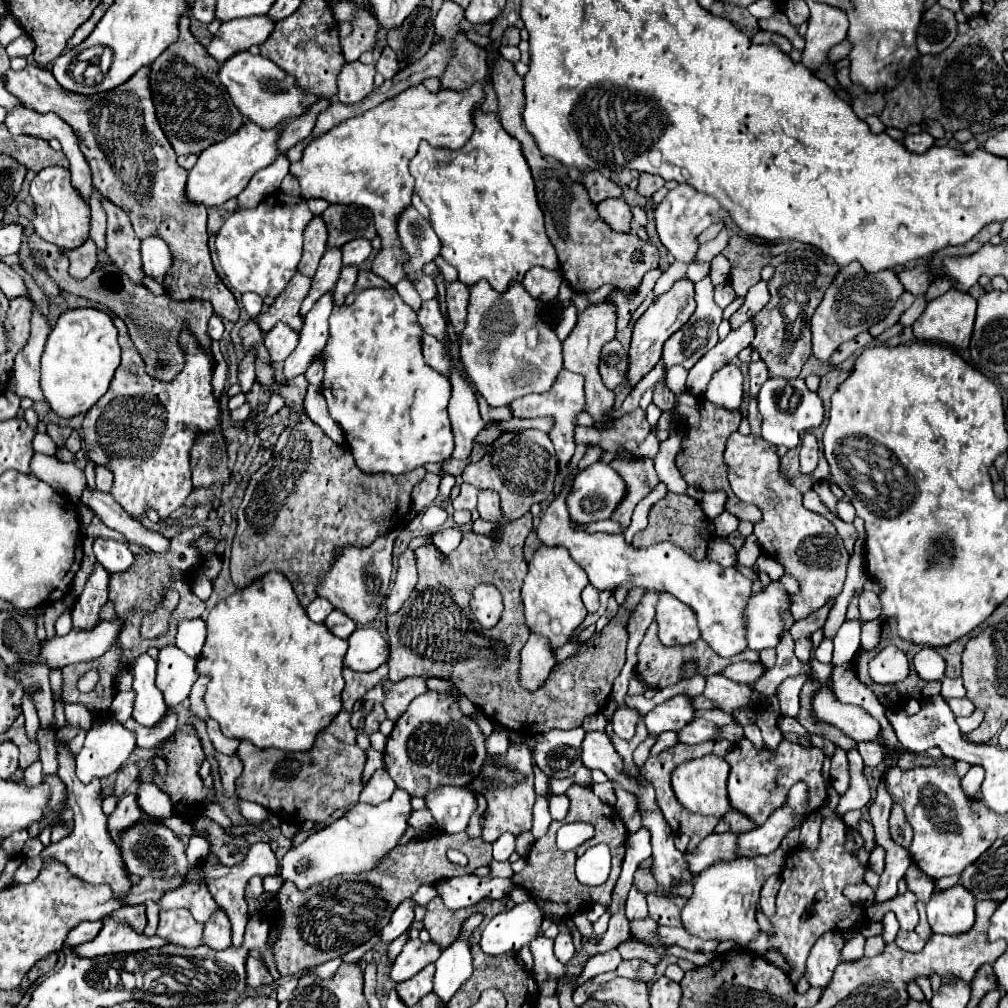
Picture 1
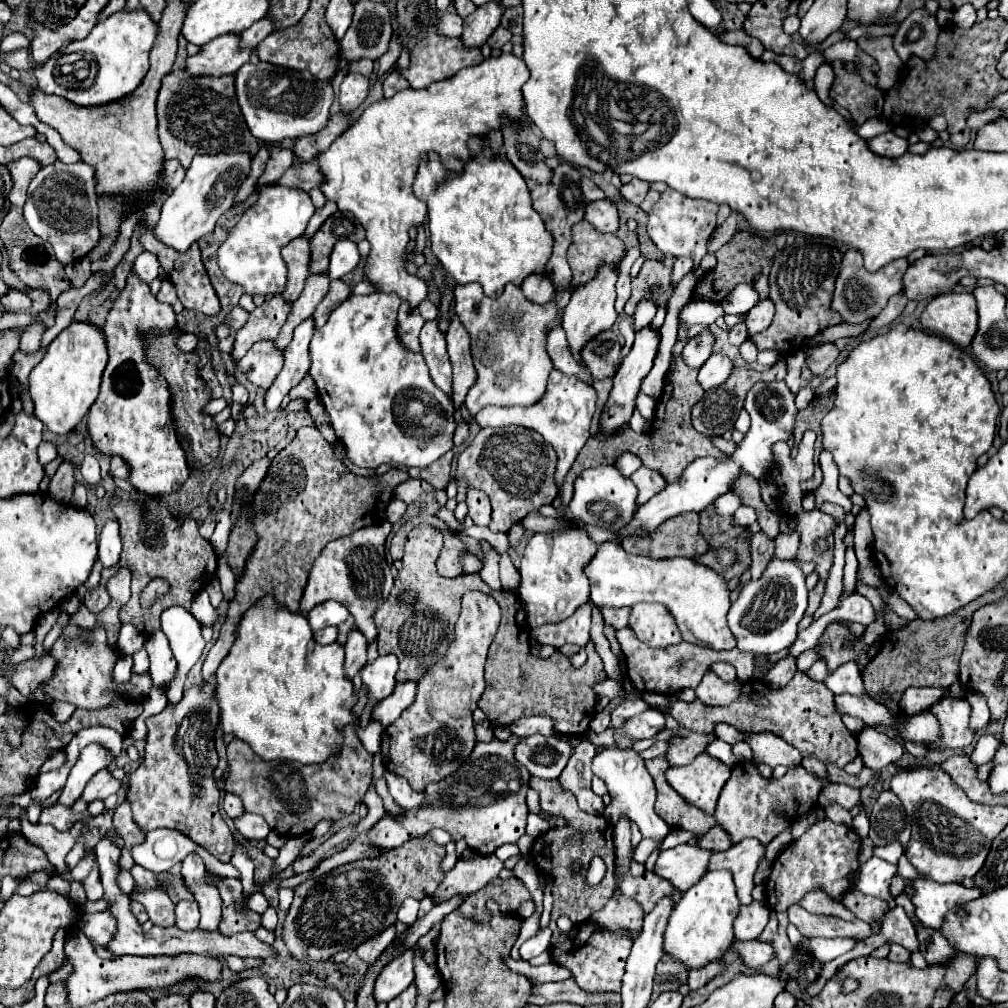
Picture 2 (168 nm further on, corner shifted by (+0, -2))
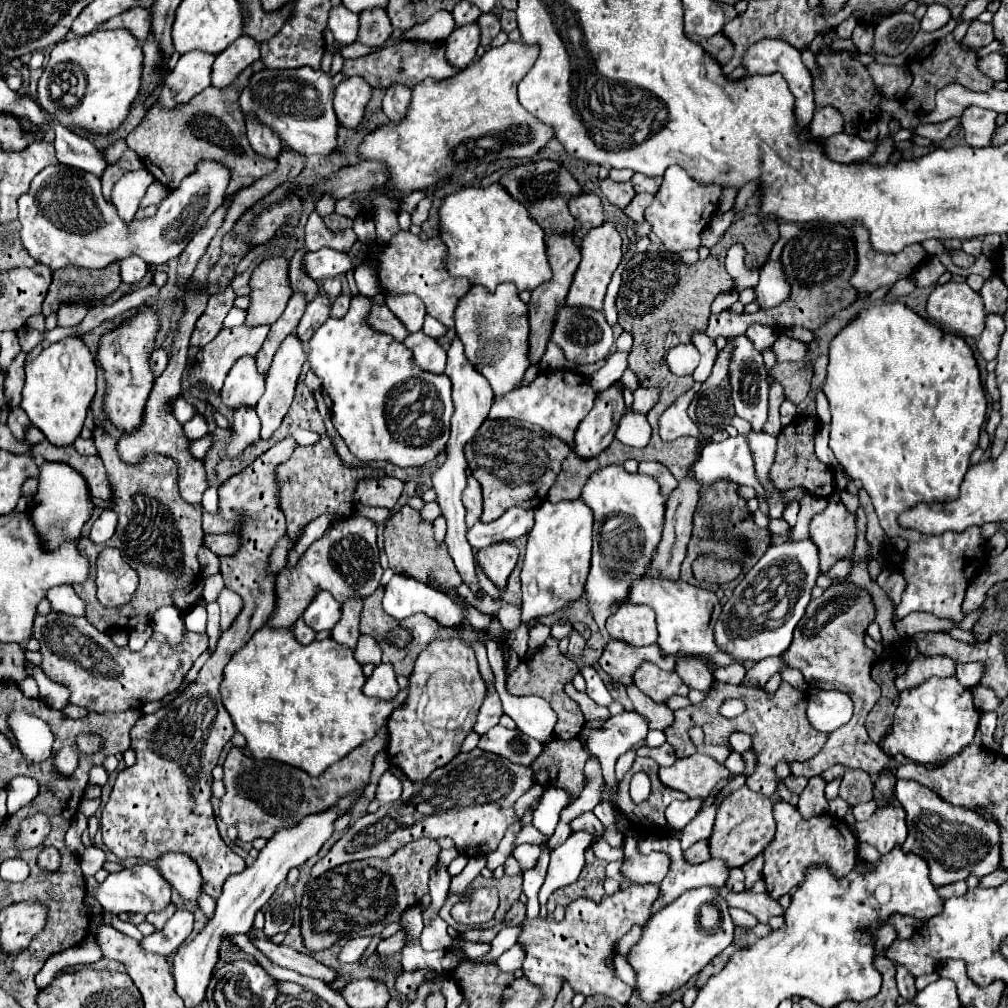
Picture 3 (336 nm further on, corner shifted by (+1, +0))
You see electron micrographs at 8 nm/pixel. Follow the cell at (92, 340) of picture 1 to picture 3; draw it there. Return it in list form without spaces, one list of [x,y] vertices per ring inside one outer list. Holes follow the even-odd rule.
[[[65,337],[43,349],[43,353],[25,367],[25,375],[21,407],[31,423],[39,427],[53,445],[71,445],[75,437],[79,437],[89,403],[95,397],[97,367],[89,347],[81,337]]]

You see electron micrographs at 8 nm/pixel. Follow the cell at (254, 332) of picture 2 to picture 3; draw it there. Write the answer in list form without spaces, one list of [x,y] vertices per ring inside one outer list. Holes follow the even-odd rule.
[[[239,325],[239,327],[231,327],[231,329],[223,329],[211,343],[207,343],[199,353],[197,353],[197,363],[193,365],[191,369],[191,381],[193,383],[203,383],[203,385],[209,385],[211,389],[219,391],[223,387],[223,379],[227,377],[229,369],[233,367],[233,363],[243,357],[243,355],[255,355],[265,337],[269,333],[269,325],[263,325],[263,327],[247,327],[247,325]]]

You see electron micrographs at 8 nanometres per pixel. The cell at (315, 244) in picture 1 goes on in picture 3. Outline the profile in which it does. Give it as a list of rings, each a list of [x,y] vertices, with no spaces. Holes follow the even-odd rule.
[[[285,255],[261,261],[251,275],[251,305],[247,325],[271,325],[281,317],[293,291],[289,285],[289,259]]]

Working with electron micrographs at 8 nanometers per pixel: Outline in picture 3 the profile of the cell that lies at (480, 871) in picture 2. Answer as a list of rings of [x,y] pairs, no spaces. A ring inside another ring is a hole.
[[[399,929],[395,935],[379,941],[379,945],[375,949],[375,955],[377,957],[391,957],[395,953],[401,953],[403,947],[405,947],[405,931]]]

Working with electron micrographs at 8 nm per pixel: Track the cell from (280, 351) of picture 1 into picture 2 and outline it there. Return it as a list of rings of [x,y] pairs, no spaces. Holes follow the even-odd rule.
[[[260,341],[260,343],[252,345],[252,347],[248,349],[248,353],[238,361],[238,369],[248,377],[250,383],[254,383],[254,385],[260,387],[260,389],[268,389],[268,387],[274,383],[274,379],[278,377],[282,363],[284,363],[282,353],[272,345],[272,341]]]

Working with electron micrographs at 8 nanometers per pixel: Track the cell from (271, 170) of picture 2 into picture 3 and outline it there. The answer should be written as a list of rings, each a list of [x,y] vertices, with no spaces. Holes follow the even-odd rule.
[[[253,117],[245,119],[245,123],[247,123],[247,139],[249,139],[251,147],[267,159],[277,159],[283,149],[281,139],[269,127],[257,123]]]

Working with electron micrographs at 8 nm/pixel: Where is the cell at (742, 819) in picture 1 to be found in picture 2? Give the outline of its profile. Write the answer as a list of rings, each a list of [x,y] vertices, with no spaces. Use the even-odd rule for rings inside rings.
[[[712,827],[704,837],[702,837],[702,841],[698,843],[702,849],[708,849],[708,851],[712,851],[712,853],[716,853],[716,851],[724,851],[724,849],[728,849],[730,847],[730,837],[728,837],[728,833],[722,829],[722,827]]]

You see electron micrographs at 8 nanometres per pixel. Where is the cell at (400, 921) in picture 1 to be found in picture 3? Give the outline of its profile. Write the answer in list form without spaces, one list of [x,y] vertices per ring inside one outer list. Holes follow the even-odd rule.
[[[359,937],[359,939],[349,939],[343,947],[341,947],[341,953],[339,953],[339,961],[341,963],[355,963],[363,957],[363,953],[367,951],[369,943],[371,943],[373,937]]]

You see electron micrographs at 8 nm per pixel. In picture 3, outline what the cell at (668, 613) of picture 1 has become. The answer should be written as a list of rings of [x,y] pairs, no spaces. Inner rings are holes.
[[[623,603],[623,607],[619,607],[615,615],[607,619],[605,627],[613,639],[621,639],[635,647],[653,645],[659,639],[655,611],[651,611],[647,605]]]

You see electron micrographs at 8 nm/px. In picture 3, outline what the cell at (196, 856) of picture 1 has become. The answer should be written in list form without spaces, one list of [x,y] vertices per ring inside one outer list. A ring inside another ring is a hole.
[[[167,853],[157,859],[159,873],[179,891],[185,901],[197,903],[203,893],[203,877],[199,875],[199,867],[195,867],[195,859],[189,855]]]

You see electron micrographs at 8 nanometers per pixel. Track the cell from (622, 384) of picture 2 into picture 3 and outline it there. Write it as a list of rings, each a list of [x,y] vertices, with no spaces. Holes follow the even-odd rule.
[[[617,381],[597,395],[593,409],[587,413],[587,417],[581,421],[575,433],[577,455],[585,459],[595,457],[603,449],[607,449],[609,443],[615,439],[619,421],[625,415],[623,389],[625,385]]]

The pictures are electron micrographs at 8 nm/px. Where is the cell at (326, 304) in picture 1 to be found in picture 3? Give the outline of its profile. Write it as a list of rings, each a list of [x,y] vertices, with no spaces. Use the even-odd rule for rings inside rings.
[[[295,333],[287,335],[287,339],[281,343],[281,347],[277,349],[275,357],[273,357],[273,363],[267,371],[267,389],[263,393],[263,397],[259,399],[259,403],[255,405],[257,409],[257,415],[261,419],[261,437],[263,439],[269,439],[281,425],[285,413],[289,411],[289,405],[293,401],[293,395],[295,395],[295,385],[297,385],[297,379],[301,375],[301,367],[305,363],[305,353],[303,353],[303,343],[299,341],[299,337]]]

